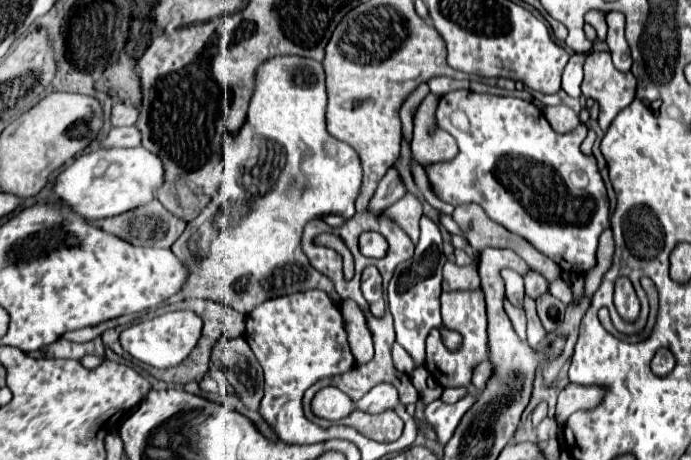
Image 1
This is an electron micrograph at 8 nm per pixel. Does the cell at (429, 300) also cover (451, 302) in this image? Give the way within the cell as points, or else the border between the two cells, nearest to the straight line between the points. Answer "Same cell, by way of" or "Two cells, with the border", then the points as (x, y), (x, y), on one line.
Two cells, with the border (442, 292), (441, 319), (443, 319), (443, 325), (446, 328), (454, 331)

